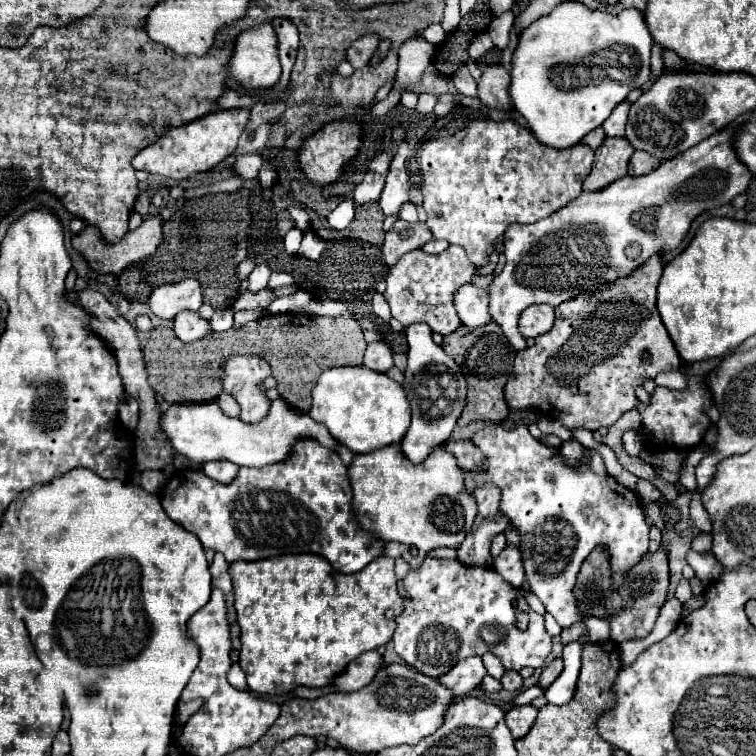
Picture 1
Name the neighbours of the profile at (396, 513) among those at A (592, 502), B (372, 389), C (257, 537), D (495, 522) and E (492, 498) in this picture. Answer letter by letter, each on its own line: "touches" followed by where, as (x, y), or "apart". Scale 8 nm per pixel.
A: touches (465, 484)
B: touches (376, 449)
C: touches (355, 514)
D: touches (468, 531)
E: touches (475, 501)

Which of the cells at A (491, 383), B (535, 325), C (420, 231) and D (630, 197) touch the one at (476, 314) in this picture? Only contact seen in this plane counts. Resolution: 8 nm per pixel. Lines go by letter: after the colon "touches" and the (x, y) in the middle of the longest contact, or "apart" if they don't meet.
A: touches (477, 327)
B: apart
C: apart
D: touches (488, 305)

